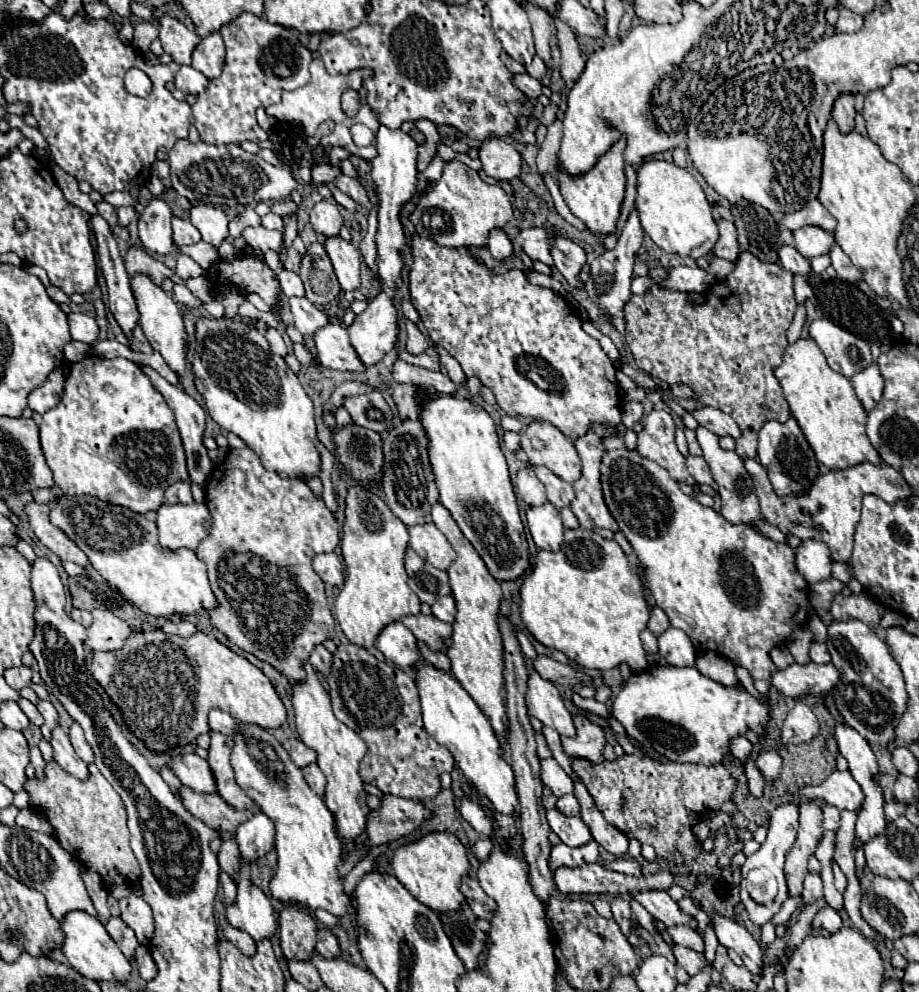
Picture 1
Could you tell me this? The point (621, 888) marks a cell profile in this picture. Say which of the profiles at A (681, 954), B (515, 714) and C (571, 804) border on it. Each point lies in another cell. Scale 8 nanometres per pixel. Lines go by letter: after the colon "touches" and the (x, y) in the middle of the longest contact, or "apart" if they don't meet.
A: apart
B: touches (554, 882)
C: apart

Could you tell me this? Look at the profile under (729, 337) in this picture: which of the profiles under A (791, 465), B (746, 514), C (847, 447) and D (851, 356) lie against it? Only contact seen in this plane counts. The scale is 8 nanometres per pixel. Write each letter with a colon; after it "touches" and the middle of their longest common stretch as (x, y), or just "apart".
A: touches (761, 428)
B: touches (738, 455)
C: touches (779, 381)
D: apart

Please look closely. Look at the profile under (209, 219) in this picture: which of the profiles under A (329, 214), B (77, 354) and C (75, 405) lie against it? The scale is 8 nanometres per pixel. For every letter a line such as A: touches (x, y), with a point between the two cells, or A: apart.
A: apart
B: apart
C: apart

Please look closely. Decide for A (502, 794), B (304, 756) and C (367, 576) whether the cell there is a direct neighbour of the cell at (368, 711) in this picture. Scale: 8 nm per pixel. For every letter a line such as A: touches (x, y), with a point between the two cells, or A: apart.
A: touches (426, 729)
B: apart
C: touches (357, 645)

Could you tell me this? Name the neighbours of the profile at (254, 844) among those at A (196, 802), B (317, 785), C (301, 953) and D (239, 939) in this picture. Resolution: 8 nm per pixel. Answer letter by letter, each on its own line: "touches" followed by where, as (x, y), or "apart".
A: touches (243, 821)
B: apart
C: apart
D: apart

